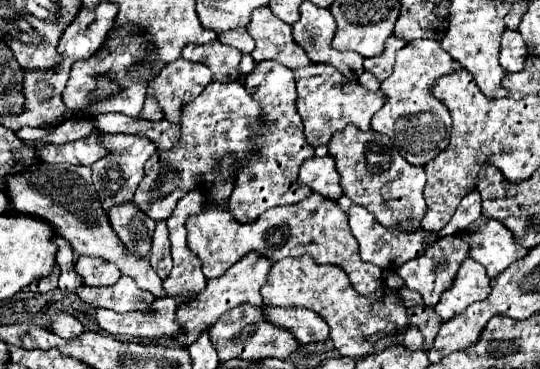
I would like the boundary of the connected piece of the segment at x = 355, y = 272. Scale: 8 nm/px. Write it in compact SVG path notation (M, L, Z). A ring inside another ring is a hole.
M206 188L202 194L204 194L204 206L200 214L190 216L186 220L186 232L188 232L188 248L200 258L202 272L206 278L218 278L228 270L228 266L236 264L246 252L256 250L274 262L286 256L310 254L320 264L338 264L346 270L346 274L352 280L352 286L360 294L370 294L372 290L376 290L376 286L384 284L382 270L374 264L364 262L358 256L356 240L348 230L348 216L338 206L336 200L324 198L314 192L304 202L290 206L276 206L264 212L252 224L238 224L224 204L212 202L212 190Z

